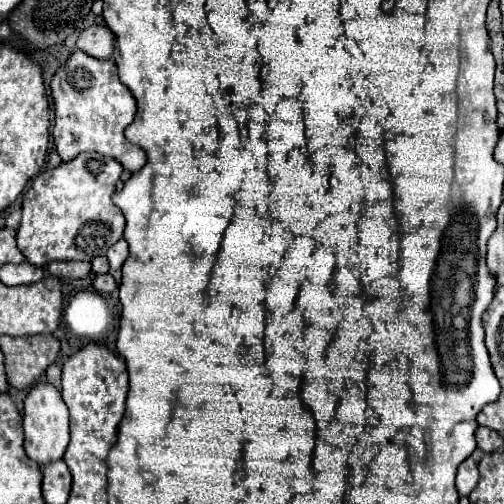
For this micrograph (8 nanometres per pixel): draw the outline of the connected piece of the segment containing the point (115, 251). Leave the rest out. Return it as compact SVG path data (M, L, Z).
M120 239L118 243L114 243L110 249L108 249L108 263L110 263L110 269L120 269L122 263L126 261L128 257L128 243L124 239Z

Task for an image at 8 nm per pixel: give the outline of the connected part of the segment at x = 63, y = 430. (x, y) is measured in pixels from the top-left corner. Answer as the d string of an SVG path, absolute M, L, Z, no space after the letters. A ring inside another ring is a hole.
M40 381L32 385L24 399L22 415L24 415L24 449L28 457L38 465L46 465L62 459L66 445L70 441L70 433L68 433L68 409L66 403L62 401L60 391L48 381Z

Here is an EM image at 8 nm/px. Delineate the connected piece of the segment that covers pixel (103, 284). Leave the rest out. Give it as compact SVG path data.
M106 273L106 275L96 275L94 279L92 279L92 285L94 285L94 289L98 291L98 293L112 293L118 285L116 285L116 281L114 281L114 277L110 275L110 273Z

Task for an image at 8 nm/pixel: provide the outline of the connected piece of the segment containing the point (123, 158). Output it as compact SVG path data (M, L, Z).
M74 51L64 67L52 79L54 97L54 143L62 161L74 159L78 153L96 151L100 155L120 161L132 173L146 163L146 153L124 137L124 129L136 115L134 95L120 83L116 63L112 59L96 59L84 51Z

